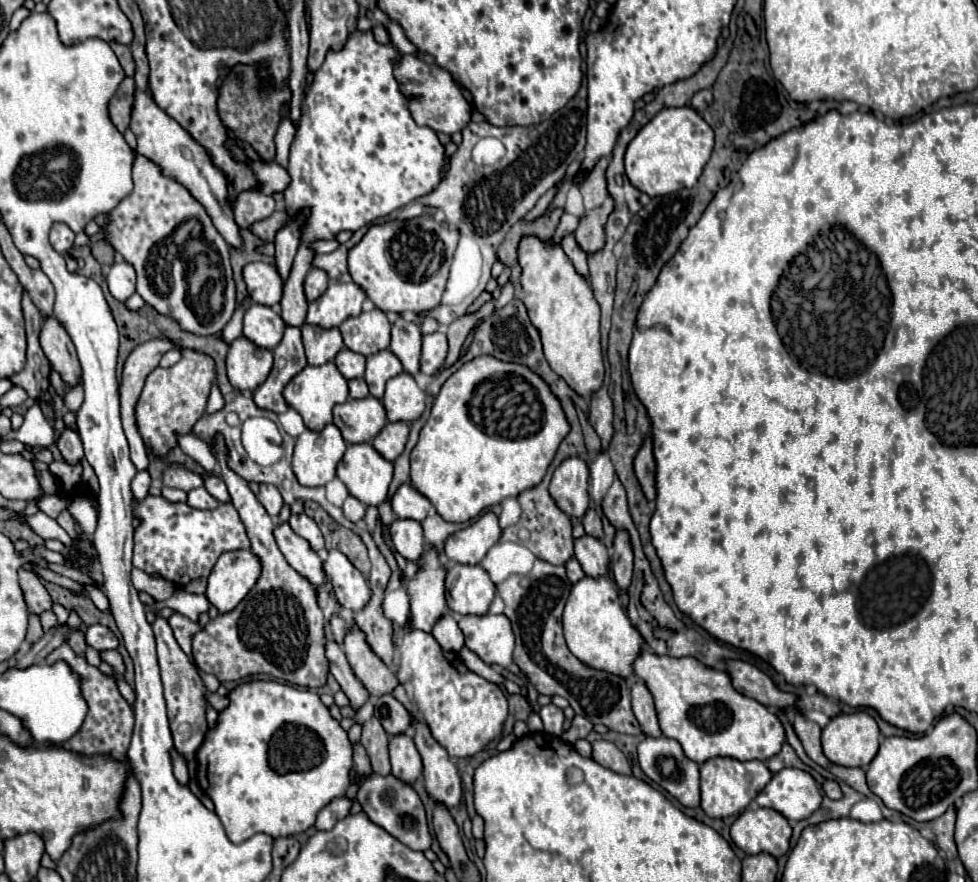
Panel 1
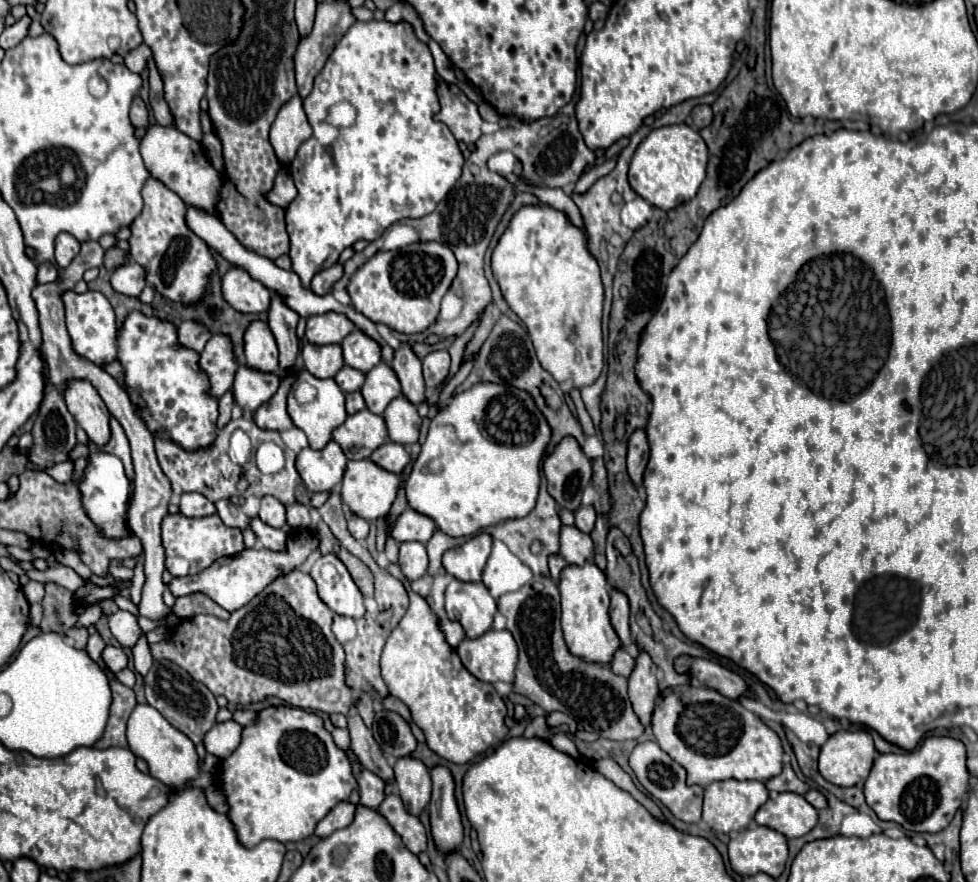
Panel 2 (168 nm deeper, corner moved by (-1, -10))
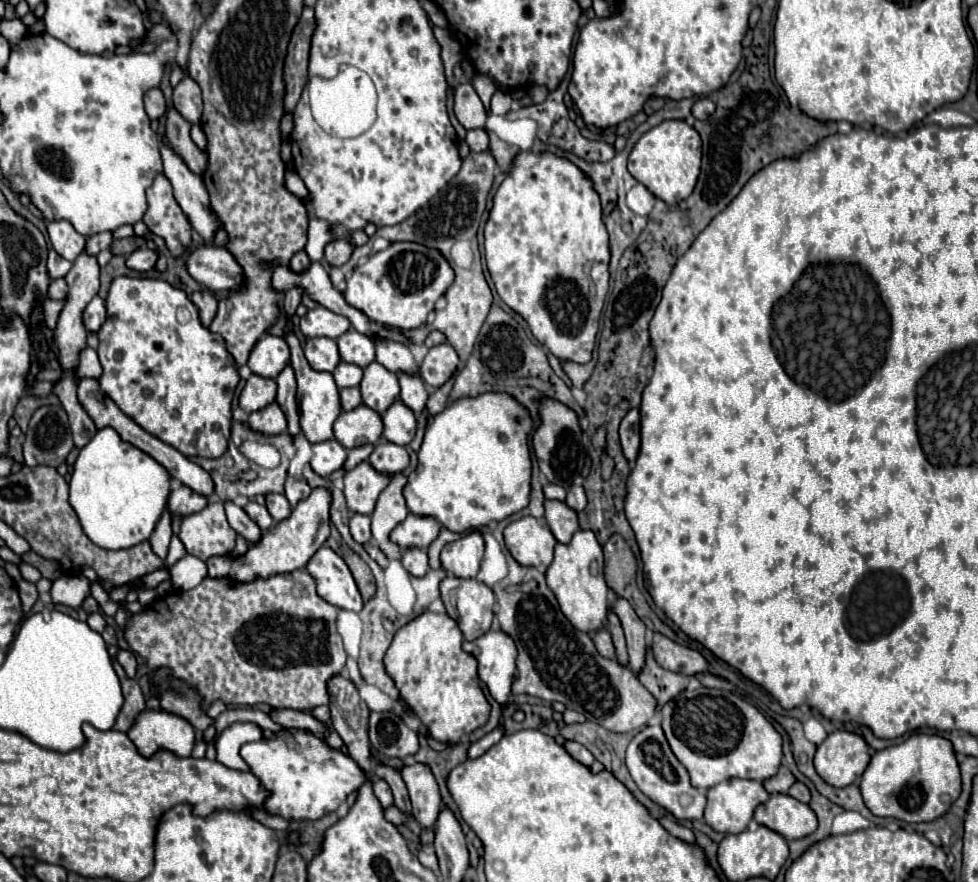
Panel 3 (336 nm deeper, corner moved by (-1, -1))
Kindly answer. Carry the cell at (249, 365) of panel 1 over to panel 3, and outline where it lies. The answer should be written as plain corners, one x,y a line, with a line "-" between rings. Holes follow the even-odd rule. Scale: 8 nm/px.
251,374
251,378
247,380
247,384
239,396
239,406
247,414
251,414
273,402
275,402
275,380
259,378
257,374

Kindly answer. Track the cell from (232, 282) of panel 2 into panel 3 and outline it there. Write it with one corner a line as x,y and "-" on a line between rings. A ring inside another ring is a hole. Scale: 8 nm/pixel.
203,244
193,250
185,266
191,278
213,292
231,292
243,284
243,272
235,258
225,248
213,244

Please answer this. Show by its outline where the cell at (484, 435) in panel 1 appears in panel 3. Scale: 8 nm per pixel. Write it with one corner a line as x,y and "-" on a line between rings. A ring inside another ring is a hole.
481,394
479,398
461,398
459,402
451,402
443,412
439,412
433,422
427,426
421,450
417,454
417,468
415,472
409,474
409,482
403,490
403,496
407,500
407,508
411,514
415,516
431,516
435,520
439,520
445,528
449,528
451,532
467,532
467,530
475,530
479,526
487,526
493,520
505,520
509,516
513,516
515,512
523,510
529,504
529,482
531,482
531,458
529,458
529,446
527,446
527,434
533,430
533,420
529,416
529,412
519,406
519,402
515,402
515,398
511,398
509,394

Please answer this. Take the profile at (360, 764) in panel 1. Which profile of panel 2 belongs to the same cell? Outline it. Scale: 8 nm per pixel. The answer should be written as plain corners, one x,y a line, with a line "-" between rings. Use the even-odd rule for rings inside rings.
363,769
359,779
357,779
359,795
361,795
361,805
369,807
369,809
377,809
379,803
383,801
383,789
385,789
385,781
379,779
379,775
375,775
373,771

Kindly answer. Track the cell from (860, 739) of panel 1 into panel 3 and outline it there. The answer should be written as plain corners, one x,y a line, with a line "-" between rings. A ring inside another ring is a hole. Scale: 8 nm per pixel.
837,730
825,738
815,752
815,770
831,786
853,784
869,764
867,742
853,732

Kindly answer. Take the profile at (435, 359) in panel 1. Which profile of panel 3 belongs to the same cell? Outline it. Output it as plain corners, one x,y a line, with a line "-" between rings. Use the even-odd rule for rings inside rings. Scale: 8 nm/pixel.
449,344
433,346
433,348
429,348
425,360
421,362
421,378
427,384
439,388
455,374
459,364
461,364
459,356

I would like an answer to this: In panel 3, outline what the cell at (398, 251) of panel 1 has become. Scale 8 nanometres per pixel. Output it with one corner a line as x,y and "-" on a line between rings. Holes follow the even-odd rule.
393,242
387,250
371,254
353,270
343,296
349,306
361,310
373,322
399,330
413,330
427,322
429,312
451,286
453,278
453,268
439,250
415,242

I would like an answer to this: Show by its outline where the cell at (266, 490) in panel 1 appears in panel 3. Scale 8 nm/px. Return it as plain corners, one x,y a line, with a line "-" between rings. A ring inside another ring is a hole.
269,494
267,496
267,510
275,522
281,522
291,514
291,504
287,502
285,494

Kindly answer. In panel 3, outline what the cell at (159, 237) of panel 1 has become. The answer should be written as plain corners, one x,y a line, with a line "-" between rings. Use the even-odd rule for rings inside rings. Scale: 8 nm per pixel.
159,174
147,190
147,202
149,208
143,216
143,222
153,234
165,238
173,256
181,256
191,244
191,224
181,206
175,202
171,184
163,174

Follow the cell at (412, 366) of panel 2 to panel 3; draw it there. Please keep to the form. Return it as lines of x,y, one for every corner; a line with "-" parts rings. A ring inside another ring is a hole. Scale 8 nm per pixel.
399,374
399,384
401,384
401,402
411,408
415,414
425,410
427,404
427,392
423,386
423,380
419,376
407,376
407,374

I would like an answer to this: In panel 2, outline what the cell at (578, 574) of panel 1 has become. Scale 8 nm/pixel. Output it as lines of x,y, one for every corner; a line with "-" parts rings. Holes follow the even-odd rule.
553,555
549,559
549,569
551,569
551,579
557,583
561,579
561,571
567,567
567,561
561,555

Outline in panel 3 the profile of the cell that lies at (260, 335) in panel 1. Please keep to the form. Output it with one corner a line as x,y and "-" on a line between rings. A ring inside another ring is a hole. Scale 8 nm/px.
265,334
255,344
255,348
251,350
249,362
247,362
253,374
263,376
263,378
273,378
273,380
289,364
291,364
291,354
289,354
287,342
273,334

